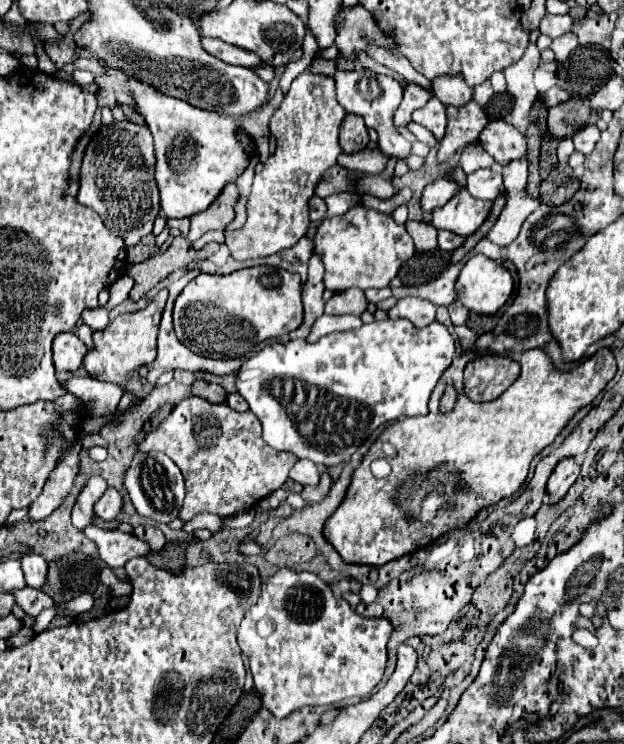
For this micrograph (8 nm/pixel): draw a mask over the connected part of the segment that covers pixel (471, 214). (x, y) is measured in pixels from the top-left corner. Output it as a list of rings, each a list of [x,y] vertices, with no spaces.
[[[460,190],[444,206],[432,210],[430,224],[438,230],[448,230],[458,236],[470,236],[488,218],[492,202],[472,198],[468,190]]]

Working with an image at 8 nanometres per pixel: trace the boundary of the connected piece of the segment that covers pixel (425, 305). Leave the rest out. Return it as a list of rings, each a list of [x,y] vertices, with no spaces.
[[[402,298],[398,304],[388,312],[390,318],[406,318],[414,322],[414,326],[422,328],[436,320],[436,306],[422,298]]]

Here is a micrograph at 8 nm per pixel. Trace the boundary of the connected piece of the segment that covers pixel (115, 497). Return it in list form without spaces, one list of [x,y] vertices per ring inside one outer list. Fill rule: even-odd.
[[[108,488],[104,496],[96,502],[96,514],[102,520],[114,520],[122,512],[122,496],[116,488]]]

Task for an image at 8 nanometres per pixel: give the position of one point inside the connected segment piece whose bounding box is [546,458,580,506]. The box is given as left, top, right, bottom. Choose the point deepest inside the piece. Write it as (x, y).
(564, 474)

